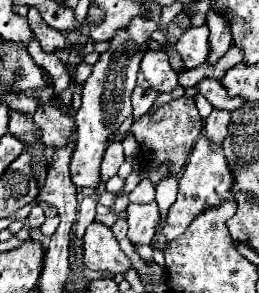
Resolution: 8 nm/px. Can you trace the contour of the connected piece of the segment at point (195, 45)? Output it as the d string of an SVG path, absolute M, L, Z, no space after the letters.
M190 27L184 31L176 43L176 51L182 57L186 69L202 65L208 55L208 27Z

